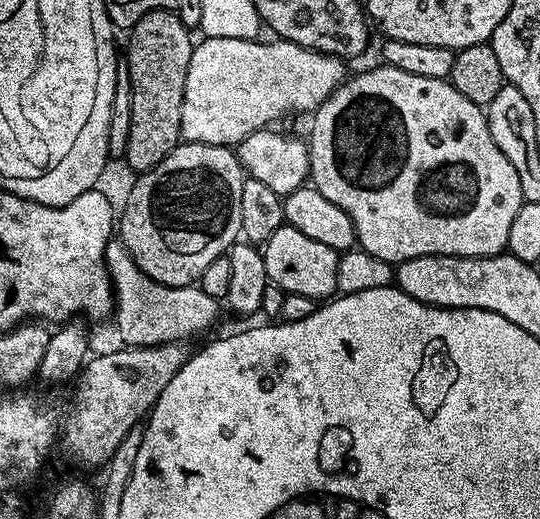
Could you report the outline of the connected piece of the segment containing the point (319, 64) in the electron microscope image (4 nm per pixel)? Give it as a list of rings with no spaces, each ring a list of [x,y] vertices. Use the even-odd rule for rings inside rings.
[[[205,38],[194,47],[191,62],[187,66],[185,89],[181,99],[182,141],[191,144],[223,144],[236,146],[247,134],[260,132],[272,120],[285,116],[289,111],[316,112],[320,104],[347,79],[346,61],[339,56],[314,52],[292,44],[290,40],[270,39],[270,44],[260,44],[260,39],[240,40],[239,38]]]

